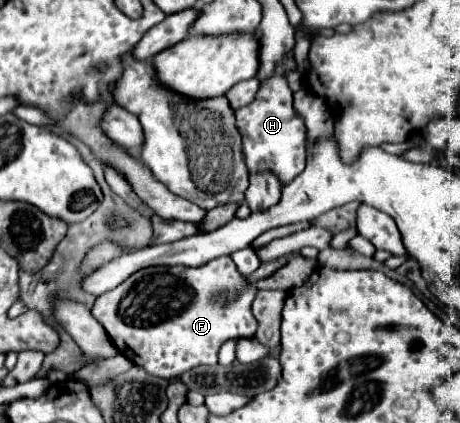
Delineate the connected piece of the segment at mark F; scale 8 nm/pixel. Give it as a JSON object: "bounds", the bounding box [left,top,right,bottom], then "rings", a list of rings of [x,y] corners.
{"bounds":[91,257,257,379],"rings":[[[231,257],[213,259],[203,267],[147,267],[145,271],[133,273],[119,287],[97,297],[91,313],[105,327],[107,335],[119,349],[119,353],[133,353],[131,359],[137,359],[141,367],[161,379],[177,379],[183,373],[199,365],[218,363],[221,345],[237,338],[251,338],[257,331],[257,321],[251,313],[251,303],[257,295],[257,289],[237,271]]]}

